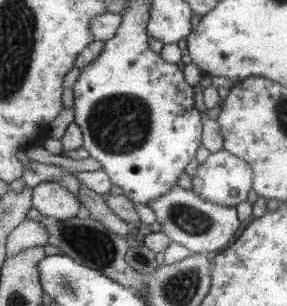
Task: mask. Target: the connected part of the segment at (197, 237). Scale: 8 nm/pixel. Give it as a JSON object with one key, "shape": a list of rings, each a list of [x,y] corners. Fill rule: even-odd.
{"shape":[[[178,185],[169,194],[151,200],[149,206],[157,213],[157,222],[161,225],[161,230],[171,237],[172,242],[187,246],[193,253],[206,254],[228,248],[241,228],[237,208],[213,203],[203,199],[195,191],[183,189]]]}

